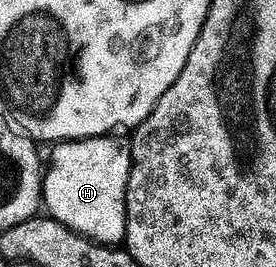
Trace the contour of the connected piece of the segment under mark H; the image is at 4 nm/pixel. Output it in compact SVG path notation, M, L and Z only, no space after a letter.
M86 145L64 150L51 171L51 207L58 218L91 236L115 237L123 230L123 200L127 193L129 159L124 155L110 155L103 145Z

